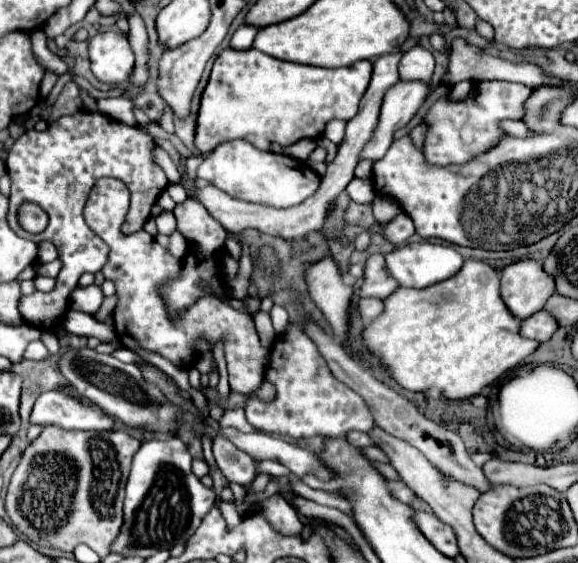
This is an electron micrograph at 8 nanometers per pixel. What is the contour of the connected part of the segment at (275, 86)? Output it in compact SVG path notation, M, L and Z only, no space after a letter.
M232 50L218 54L208 86L202 94L196 148L212 152L226 140L244 138L258 150L268 150L272 142L282 146L294 144L302 138L316 138L332 118L352 120L358 102L368 88L372 76L372 62L360 60L346 68L316 68L294 62L276 60L260 50Z

